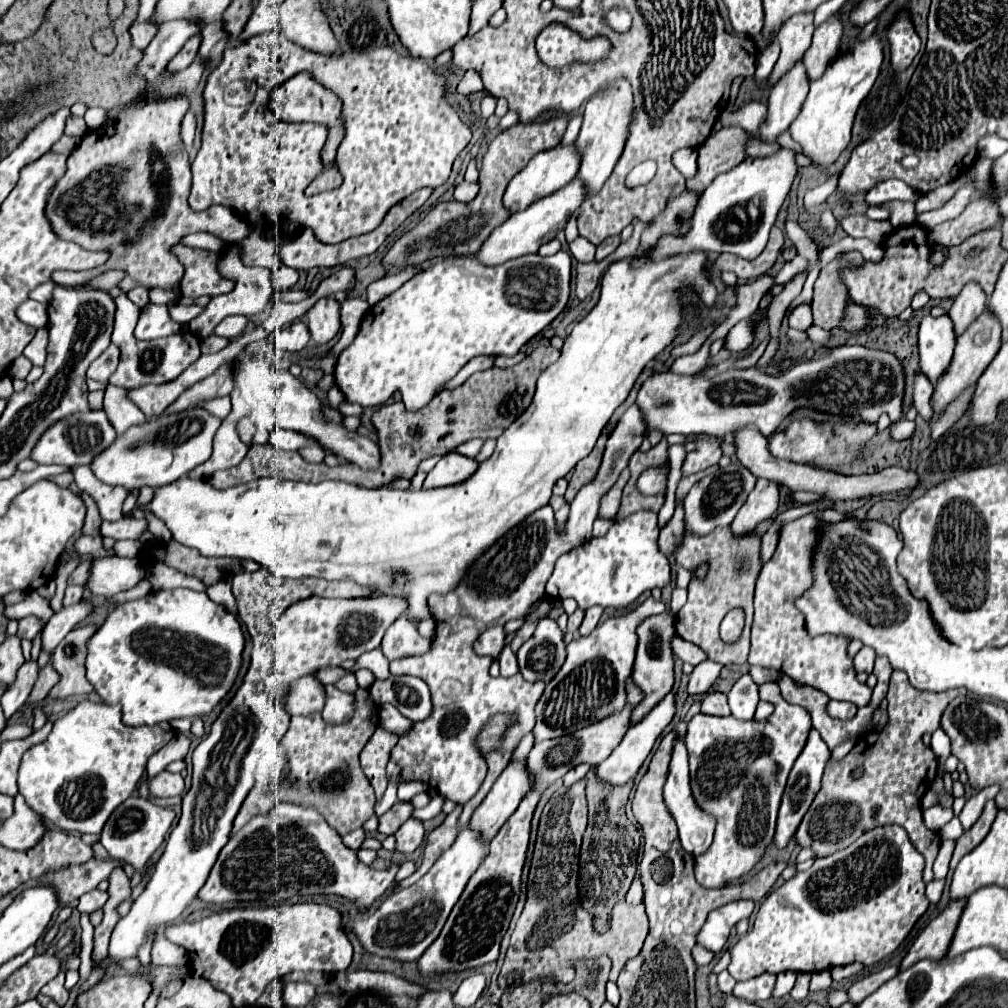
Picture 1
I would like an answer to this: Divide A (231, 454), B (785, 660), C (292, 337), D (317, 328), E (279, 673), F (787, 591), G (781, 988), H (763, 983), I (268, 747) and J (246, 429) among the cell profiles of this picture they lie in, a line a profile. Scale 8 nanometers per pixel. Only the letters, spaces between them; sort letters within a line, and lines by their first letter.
A
B F
C
D
E I
G
H
J

